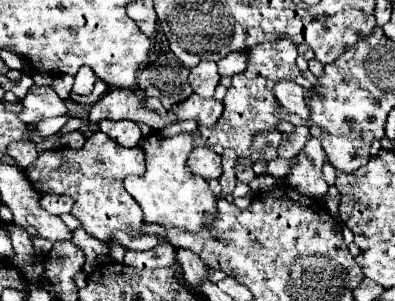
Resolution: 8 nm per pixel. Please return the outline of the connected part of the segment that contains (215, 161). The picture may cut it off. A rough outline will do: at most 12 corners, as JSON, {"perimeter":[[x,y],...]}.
{"perimeter":[[195,147],[189,169],[205,181],[221,177],[221,157]]}

